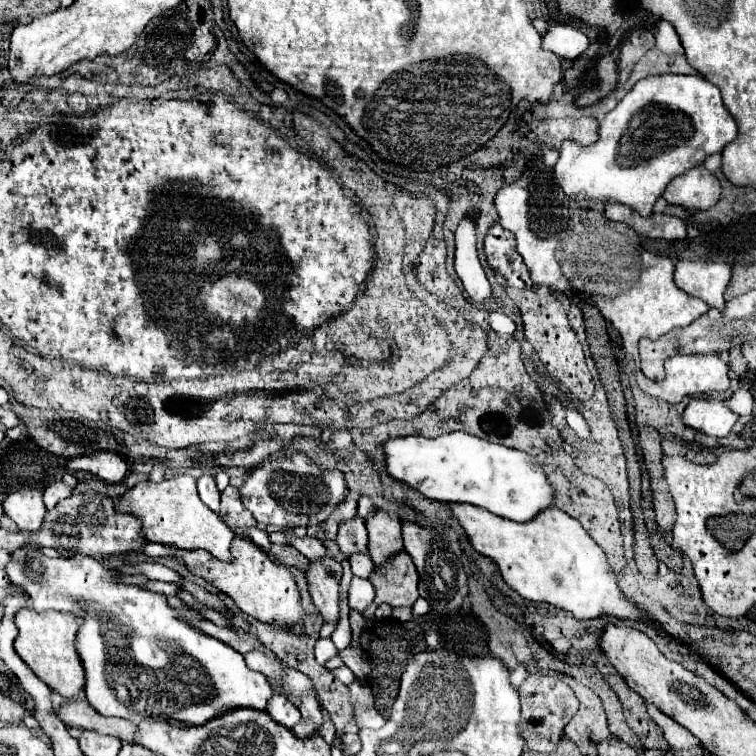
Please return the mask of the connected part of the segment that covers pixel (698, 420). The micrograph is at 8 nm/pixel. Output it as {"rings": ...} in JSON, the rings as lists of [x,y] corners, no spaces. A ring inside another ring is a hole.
{"rings":[[[692,399],[682,415],[684,423],[696,431],[702,431],[712,437],[726,437],[738,415],[718,399]]]}

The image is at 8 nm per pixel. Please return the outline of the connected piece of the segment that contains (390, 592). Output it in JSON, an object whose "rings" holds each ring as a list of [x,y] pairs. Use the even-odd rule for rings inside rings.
{"rings":[[[406,551],[398,553],[398,557],[390,557],[386,565],[376,567],[370,575],[370,583],[376,589],[376,603],[412,607],[418,599],[418,573]]]}

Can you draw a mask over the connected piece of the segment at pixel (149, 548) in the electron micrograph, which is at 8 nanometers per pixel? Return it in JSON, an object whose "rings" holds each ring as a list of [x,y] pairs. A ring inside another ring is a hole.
{"rings":[[[150,541],[144,545],[142,551],[144,551],[148,557],[164,557],[166,553],[174,553],[174,551],[168,551],[162,543],[150,543]]]}

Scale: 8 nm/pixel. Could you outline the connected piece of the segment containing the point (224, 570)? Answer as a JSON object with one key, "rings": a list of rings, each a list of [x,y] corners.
{"rings":[[[236,535],[232,545],[234,545],[232,547],[234,561],[218,561],[212,553],[206,553],[206,551],[180,551],[180,549],[176,549],[174,555],[178,559],[182,559],[194,575],[206,579],[218,591],[232,597],[234,603],[244,613],[248,613],[264,623],[278,625],[278,627],[292,627],[292,625],[300,623],[306,613],[304,613],[304,607],[300,603],[300,591],[298,591],[298,585],[296,585],[290,569],[270,561],[268,555],[260,547],[256,547],[254,543],[250,543],[248,539],[244,539],[240,535]]]}

